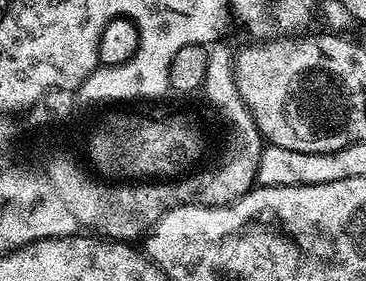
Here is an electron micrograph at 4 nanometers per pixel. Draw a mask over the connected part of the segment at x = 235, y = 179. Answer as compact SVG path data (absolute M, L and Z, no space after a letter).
M214 43L207 48L206 51L206 70L204 71L204 79L202 80L201 96L206 96L206 101L222 116L224 124L230 128L230 142L226 145L226 154L222 157L222 162L215 169L207 171L203 177L190 177L187 181L183 179L170 179L165 183L102 183L98 186L96 194L96 202L92 212L86 216L86 229L91 234L99 237L105 237L112 241L124 241L134 243L145 238L150 228L158 222L160 214L168 212L169 209L175 209L177 205L229 205L238 197L242 197L245 193L249 193L255 188L256 176L258 174L258 164L260 163L260 155L264 148L264 138L257 129L256 123L253 121L252 115L249 113L248 107L244 103L244 99L240 97L240 90L234 78L234 59L235 50L229 49L226 45Z

